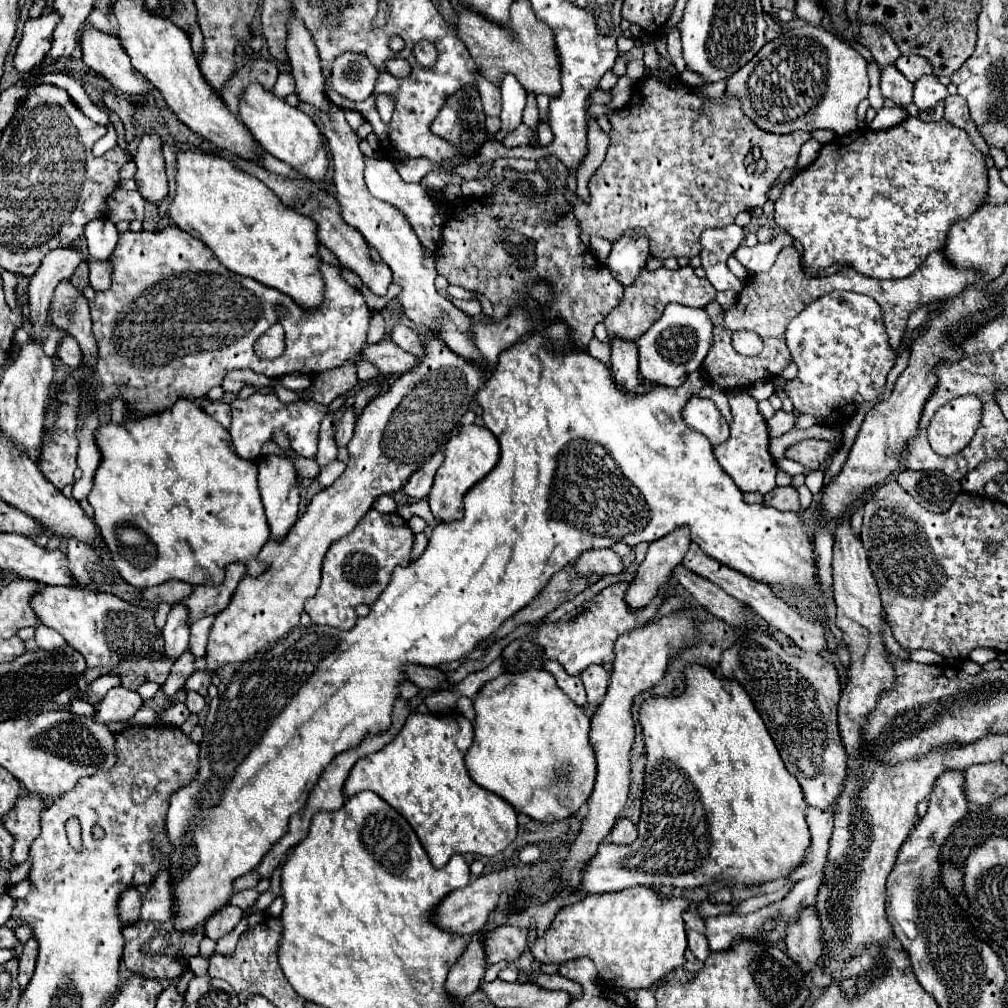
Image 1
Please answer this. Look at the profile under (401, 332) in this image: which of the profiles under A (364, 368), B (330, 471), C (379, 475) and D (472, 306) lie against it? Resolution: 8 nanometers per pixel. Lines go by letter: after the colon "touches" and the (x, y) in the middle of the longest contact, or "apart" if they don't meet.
A: apart
B: apart
C: touches (424, 348)
D: apart

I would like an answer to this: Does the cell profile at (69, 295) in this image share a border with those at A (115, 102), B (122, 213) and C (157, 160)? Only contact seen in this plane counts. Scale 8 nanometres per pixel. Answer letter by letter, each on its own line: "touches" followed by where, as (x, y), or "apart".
A: apart
B: apart
C: apart

